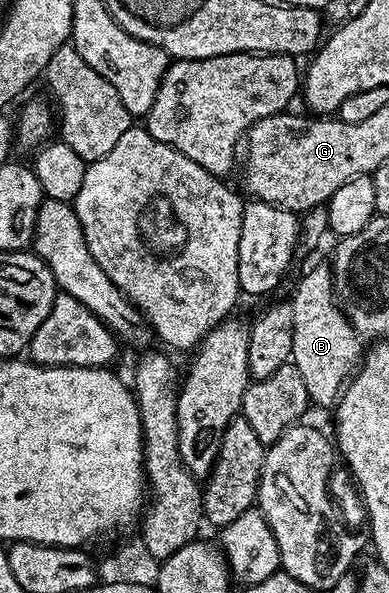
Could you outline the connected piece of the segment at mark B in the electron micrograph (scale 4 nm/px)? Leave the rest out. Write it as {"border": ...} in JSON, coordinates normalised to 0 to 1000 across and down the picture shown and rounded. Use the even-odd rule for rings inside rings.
{"border":[[[843,449],[805,450],[766,474],[748,530],[758,535],[748,610],[779,629],[797,681],[853,688],[933,604],[933,578],[856,496],[856,459]]]}

